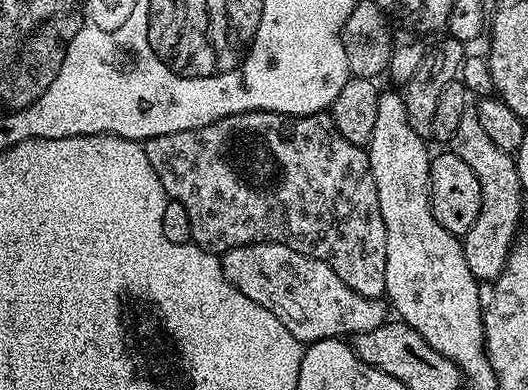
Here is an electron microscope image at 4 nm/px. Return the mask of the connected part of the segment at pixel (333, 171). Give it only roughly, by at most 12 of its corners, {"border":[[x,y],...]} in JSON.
{"border":[[246,111],[143,142],[217,255],[276,241],[385,296],[367,148]]}

